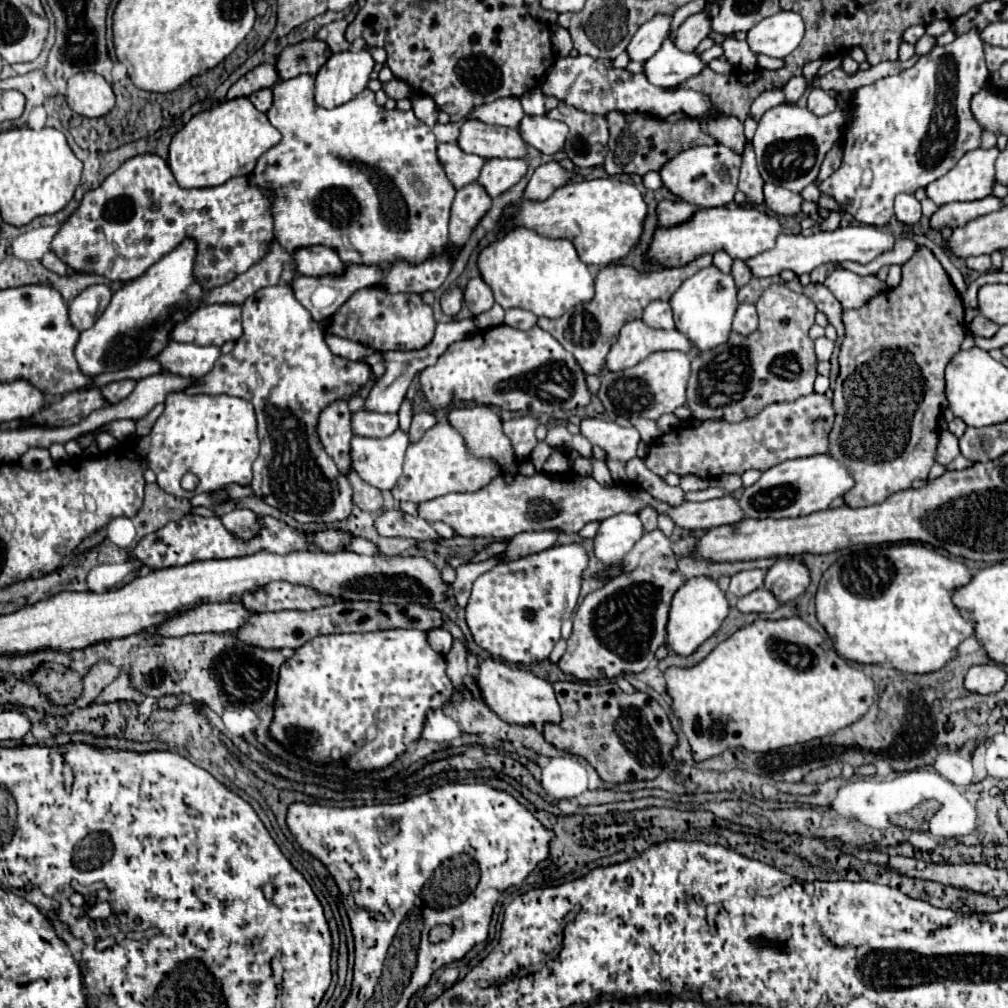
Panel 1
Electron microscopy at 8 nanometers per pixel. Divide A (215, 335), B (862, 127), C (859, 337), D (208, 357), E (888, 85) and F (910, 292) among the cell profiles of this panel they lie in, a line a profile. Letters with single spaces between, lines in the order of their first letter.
A
B E
C F
D

